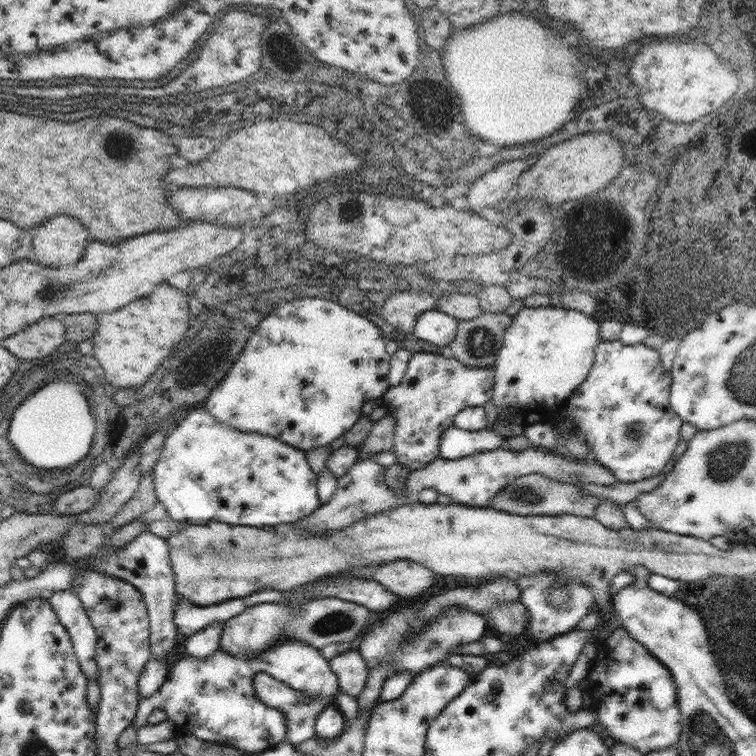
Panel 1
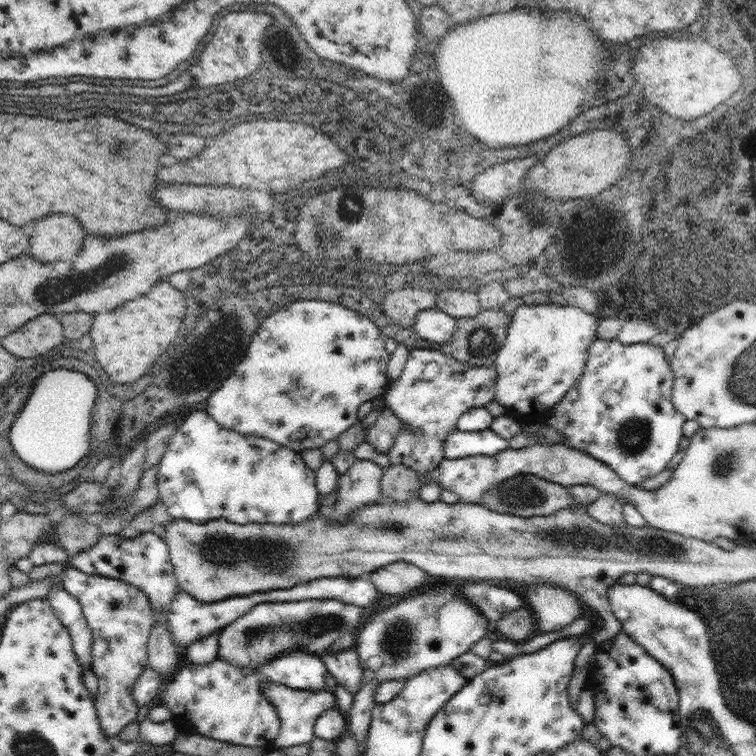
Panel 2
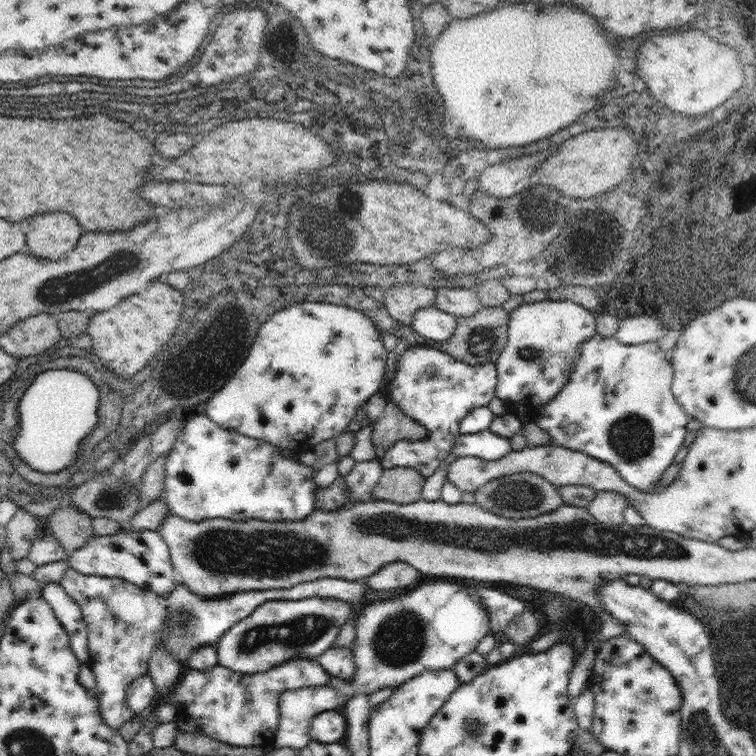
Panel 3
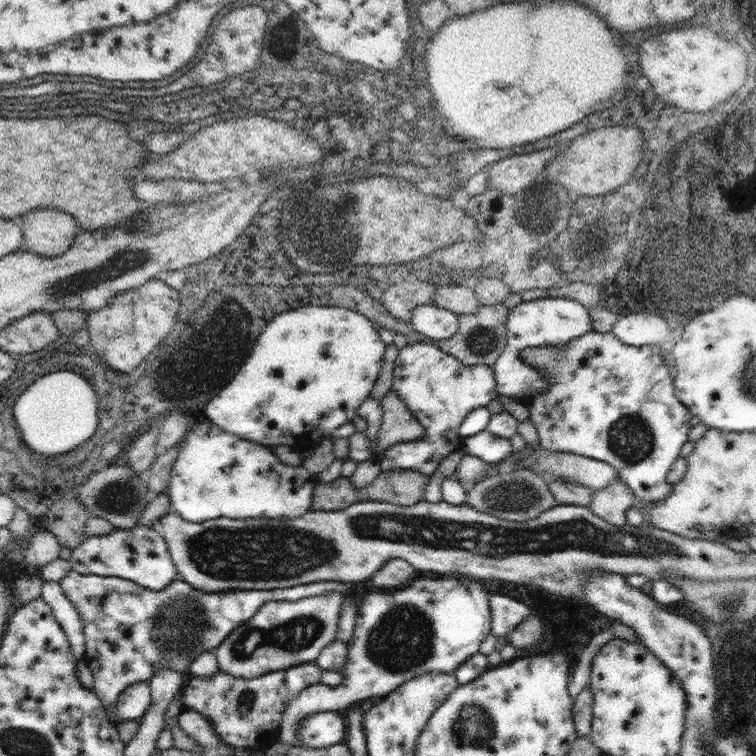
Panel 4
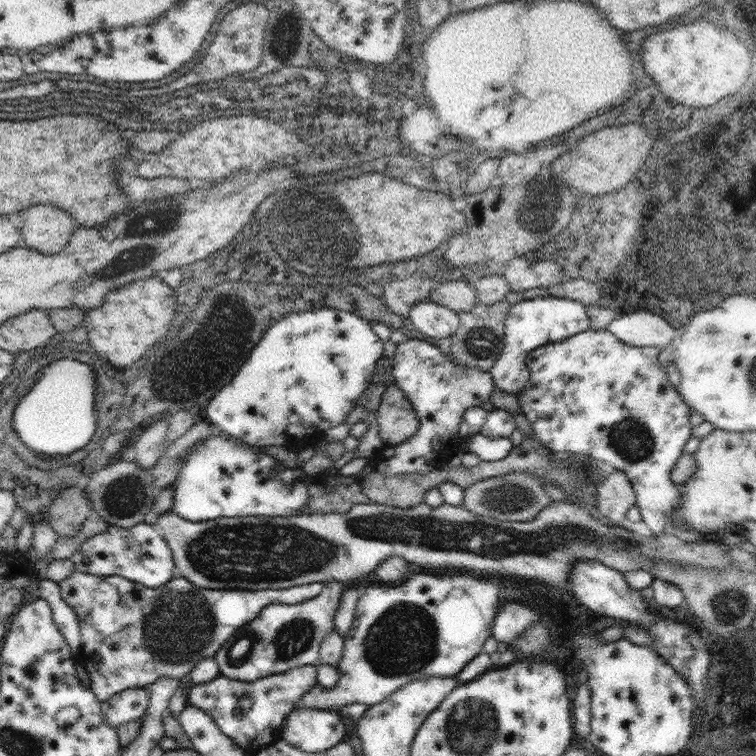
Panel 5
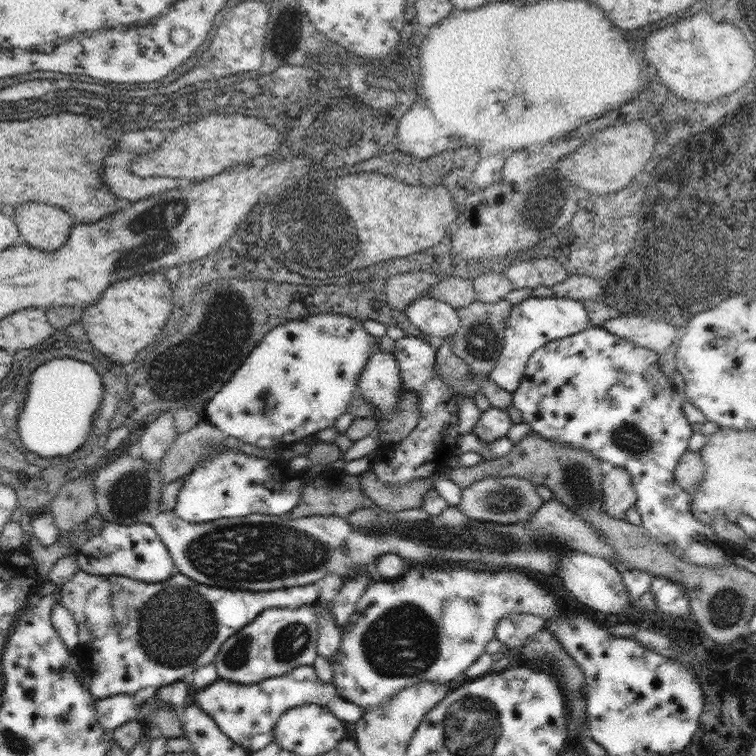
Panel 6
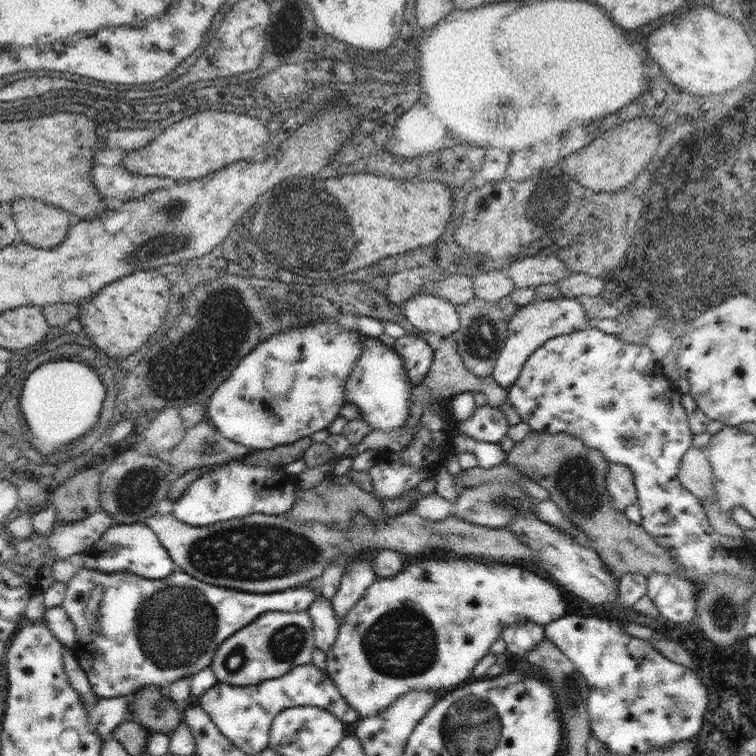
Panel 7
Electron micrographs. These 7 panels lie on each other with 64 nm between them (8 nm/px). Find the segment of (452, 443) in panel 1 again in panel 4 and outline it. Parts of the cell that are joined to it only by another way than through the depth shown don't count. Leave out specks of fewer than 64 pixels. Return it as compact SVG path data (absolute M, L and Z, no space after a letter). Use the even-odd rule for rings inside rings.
M483 430L473 436L461 438L459 452L463 452L463 456L471 454L475 458L481 458L485 464L499 464L511 454L511 444L509 438L501 438L491 434L489 430Z

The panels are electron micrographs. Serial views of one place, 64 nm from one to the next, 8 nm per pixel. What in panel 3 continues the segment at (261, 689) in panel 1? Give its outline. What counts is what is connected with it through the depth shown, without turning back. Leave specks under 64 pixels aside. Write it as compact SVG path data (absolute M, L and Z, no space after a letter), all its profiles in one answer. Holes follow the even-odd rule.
M441 580L421 582L411 592L399 594L399 596L389 598L389 600L373 600L367 606L363 606L361 614L355 620L357 620L355 640L351 644L355 674L353 674L353 680L349 686L349 694L341 696L331 686L315 686L315 688L309 686L309 688L281 692L277 698L279 728L277 728L275 738L271 740L269 748L299 748L299 750L305 748L311 742L309 740L309 722L313 720L313 716L317 716L321 712L337 710L339 706L345 706L353 696L359 696L359 694L371 696L383 688L397 690L403 682L407 682L413 676L419 676L425 670L431 670L431 672L453 670L455 662L465 658L469 652L475 652L475 646L479 644L479 640L483 636L491 634L489 614L485 610L481 596L477 594L477 586L467 588L467 586L461 586L457 582L441 582Z

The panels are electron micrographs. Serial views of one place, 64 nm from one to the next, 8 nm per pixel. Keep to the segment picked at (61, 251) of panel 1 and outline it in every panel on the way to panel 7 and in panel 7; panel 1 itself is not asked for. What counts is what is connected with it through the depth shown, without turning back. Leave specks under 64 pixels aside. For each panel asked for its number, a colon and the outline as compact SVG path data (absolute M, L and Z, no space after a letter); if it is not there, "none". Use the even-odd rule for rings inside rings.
2: M51 214L33 222L27 254L41 264L71 262L81 248L85 232L77 220L67 214Z
3: M43 212L29 216L25 232L25 254L39 260L63 262L77 246L77 234L81 234L77 220L65 212Z
4: M31 210L21 216L23 248L43 258L59 258L69 250L73 234L79 232L75 220L61 210Z
5: M49 204L25 208L25 212L19 212L19 222L21 246L45 256L59 254L69 244L73 228L77 228L67 212Z
6: M19 204L15 208L15 224L19 240L25 242L27 248L55 252L67 242L71 218L57 206Z
7: M31 198L13 200L11 202L11 218L13 218L13 224L19 230L19 242L31 244L33 248L53 250L67 238L67 230L69 230L67 214L63 210L59 210L59 208L49 206L49 204L39 204L39 202L31 200Z

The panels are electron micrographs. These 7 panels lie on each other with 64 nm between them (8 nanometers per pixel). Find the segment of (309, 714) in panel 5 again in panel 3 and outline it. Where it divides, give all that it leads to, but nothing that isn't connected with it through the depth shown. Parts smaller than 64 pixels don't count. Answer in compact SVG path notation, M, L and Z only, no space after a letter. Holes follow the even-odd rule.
M337 710L321 712L313 716L309 722L309 740L321 744L337 744L343 742L347 736L347 722L345 716L339 716Z

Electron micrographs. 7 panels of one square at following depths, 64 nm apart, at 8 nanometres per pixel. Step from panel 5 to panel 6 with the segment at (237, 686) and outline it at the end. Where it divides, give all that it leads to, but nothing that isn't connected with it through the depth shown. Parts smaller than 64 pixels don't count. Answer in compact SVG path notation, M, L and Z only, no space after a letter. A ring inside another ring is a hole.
M297 666L285 676L261 680L259 684L249 686L229 684L227 680L215 680L205 690L191 692L191 702L193 706L203 708L211 716L211 720L225 738L251 752L259 752L261 748L273 744L273 728L277 726L279 716L283 716L283 712L287 712L289 708L317 704L327 708L333 716L337 716L337 720L347 724L355 724L363 716L363 708L343 702L329 684L321 684L315 676L313 666Z

